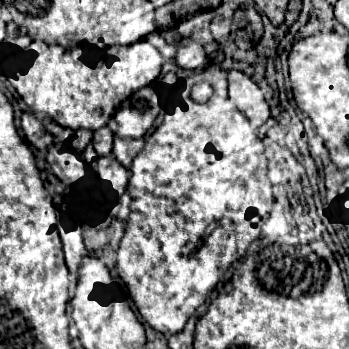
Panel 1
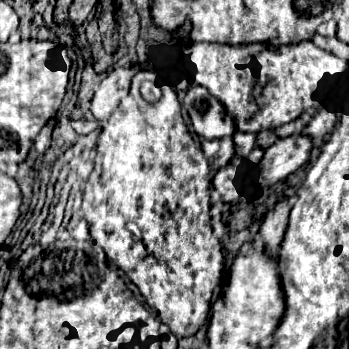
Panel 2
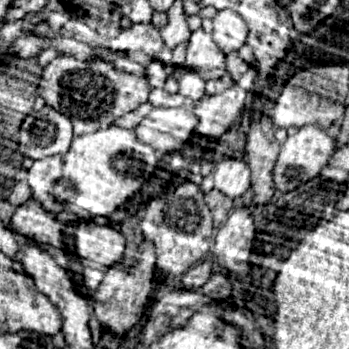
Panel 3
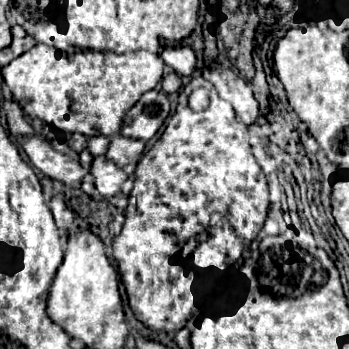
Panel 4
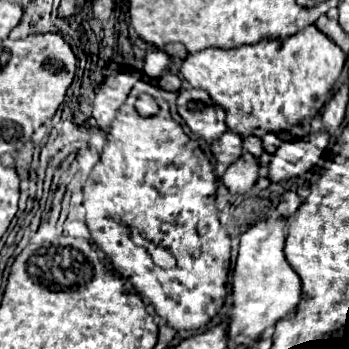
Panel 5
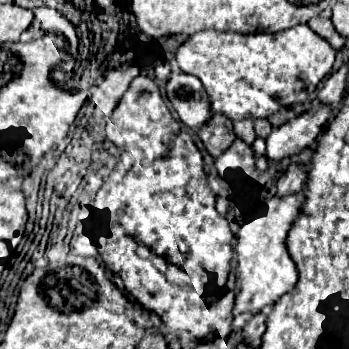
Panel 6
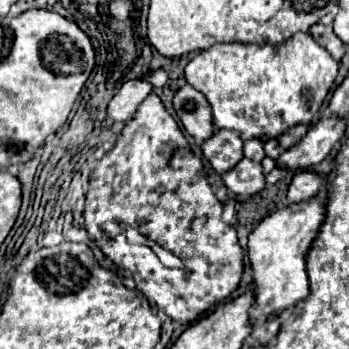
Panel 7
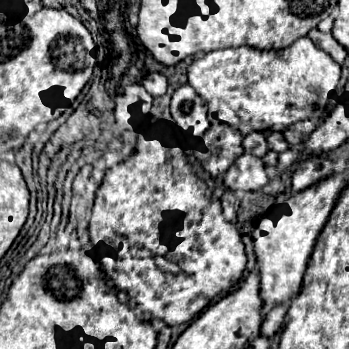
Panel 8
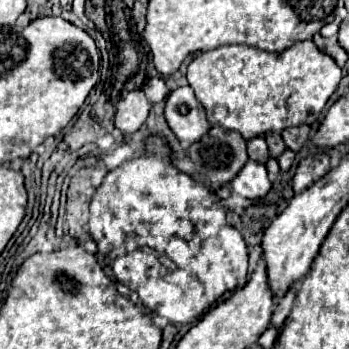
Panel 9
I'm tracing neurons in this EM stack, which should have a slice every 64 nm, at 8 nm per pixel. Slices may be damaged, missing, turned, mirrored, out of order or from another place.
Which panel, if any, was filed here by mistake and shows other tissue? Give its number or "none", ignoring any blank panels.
3

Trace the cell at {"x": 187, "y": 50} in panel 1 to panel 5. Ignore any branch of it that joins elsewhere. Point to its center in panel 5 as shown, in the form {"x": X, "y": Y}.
{"x": 157, "y": 63}

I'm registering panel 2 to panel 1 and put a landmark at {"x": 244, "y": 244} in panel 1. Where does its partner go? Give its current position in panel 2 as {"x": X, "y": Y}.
{"x": 108, "y": 249}

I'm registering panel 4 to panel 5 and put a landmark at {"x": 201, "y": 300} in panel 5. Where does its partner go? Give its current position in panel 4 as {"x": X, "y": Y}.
{"x": 145, "y": 297}

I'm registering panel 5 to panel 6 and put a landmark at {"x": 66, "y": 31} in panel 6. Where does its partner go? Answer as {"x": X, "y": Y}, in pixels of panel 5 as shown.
{"x": 69, "y": 50}

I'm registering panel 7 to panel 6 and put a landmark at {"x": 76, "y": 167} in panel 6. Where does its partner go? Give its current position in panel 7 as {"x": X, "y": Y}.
{"x": 71, "y": 151}

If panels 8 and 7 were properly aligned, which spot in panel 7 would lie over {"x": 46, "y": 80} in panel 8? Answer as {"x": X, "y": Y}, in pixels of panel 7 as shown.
{"x": 46, "y": 88}

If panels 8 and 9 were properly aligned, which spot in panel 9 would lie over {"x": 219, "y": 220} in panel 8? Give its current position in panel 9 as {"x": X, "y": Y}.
{"x": 221, "y": 225}

